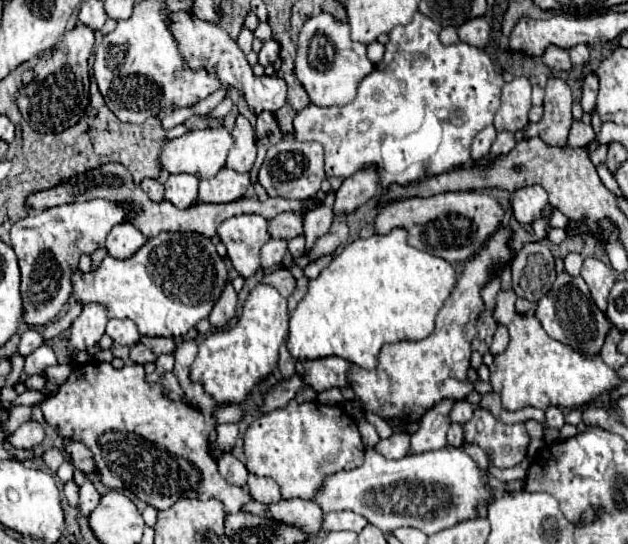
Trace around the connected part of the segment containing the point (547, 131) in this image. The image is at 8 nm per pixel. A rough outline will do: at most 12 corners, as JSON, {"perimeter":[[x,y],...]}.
{"perimeter":[[563,79],[545,85],[545,115],[524,138],[567,147],[573,123],[572,92]]}

